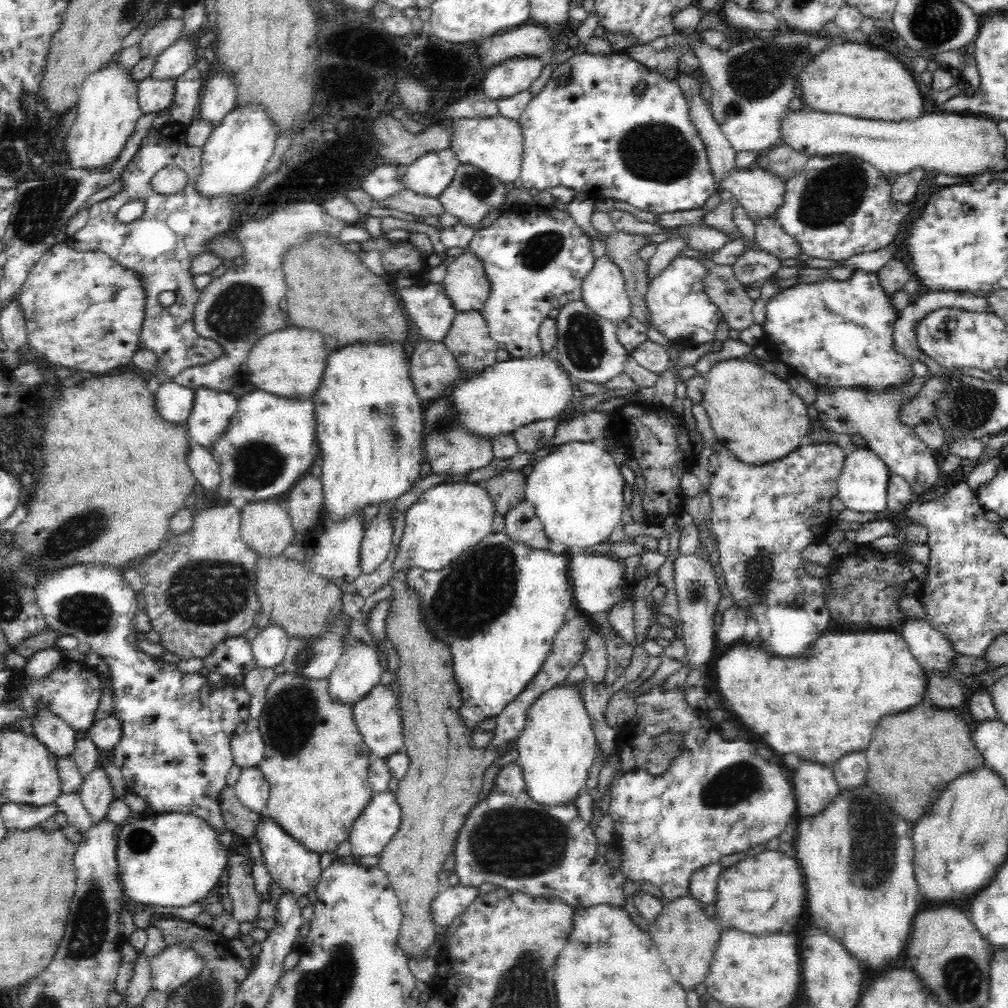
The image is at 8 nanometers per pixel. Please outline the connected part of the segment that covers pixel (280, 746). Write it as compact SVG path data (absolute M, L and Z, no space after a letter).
M286 672L270 682L265 696L265 706L257 718L265 744L264 759L258 766L270 785L269 800L263 814L310 852L332 854L338 844L350 836L354 820L362 814L374 794L368 776L371 750L355 723L352 704L333 702L326 678L310 680Z

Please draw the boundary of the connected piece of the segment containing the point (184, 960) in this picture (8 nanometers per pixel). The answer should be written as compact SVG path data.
M183 944L166 946L150 963L153 988L168 994L198 976L205 966L202 957Z

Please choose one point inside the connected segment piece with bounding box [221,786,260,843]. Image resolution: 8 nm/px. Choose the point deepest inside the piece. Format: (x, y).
(240, 821)

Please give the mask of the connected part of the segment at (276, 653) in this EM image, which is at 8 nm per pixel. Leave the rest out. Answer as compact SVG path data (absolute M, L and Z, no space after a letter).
M274 623L266 625L251 641L251 650L258 668L275 668L283 662L291 638Z

